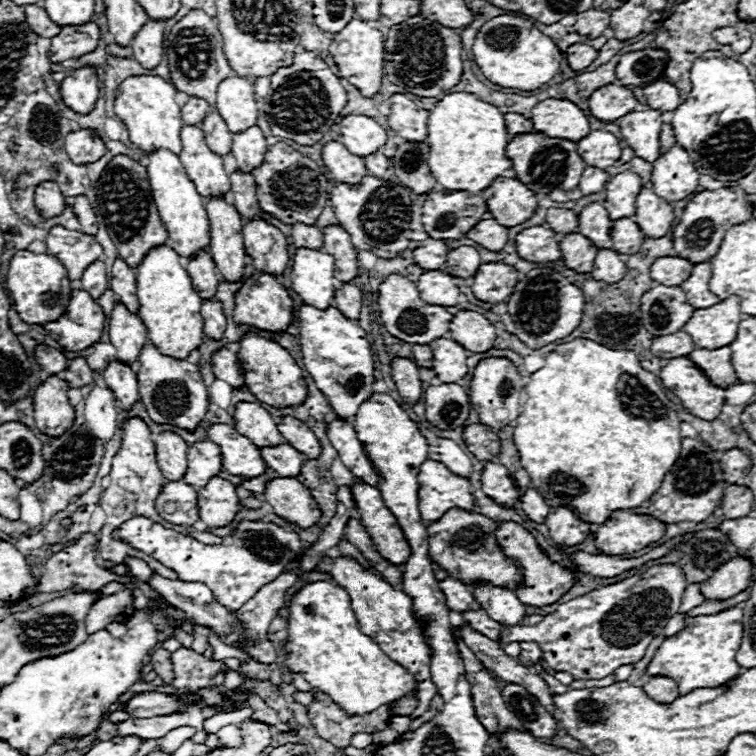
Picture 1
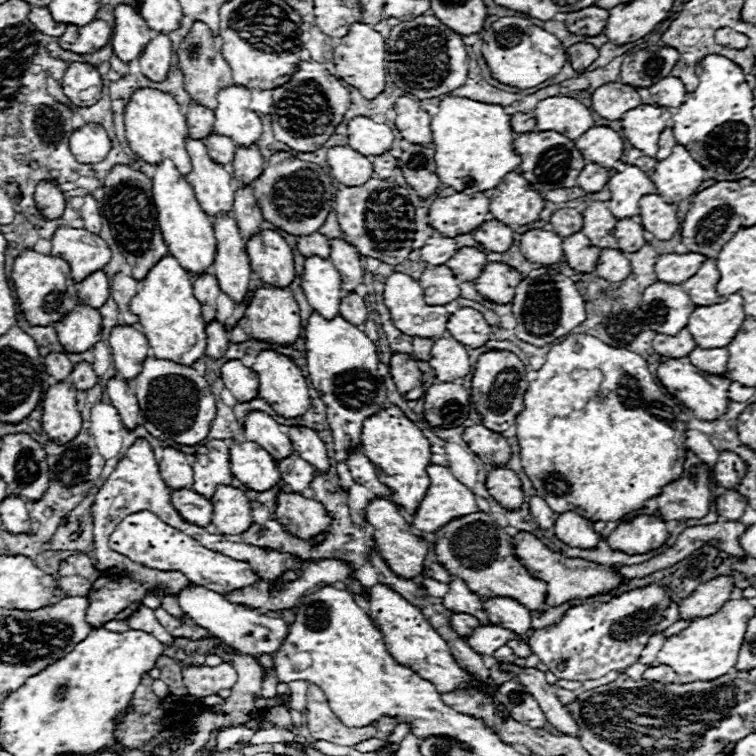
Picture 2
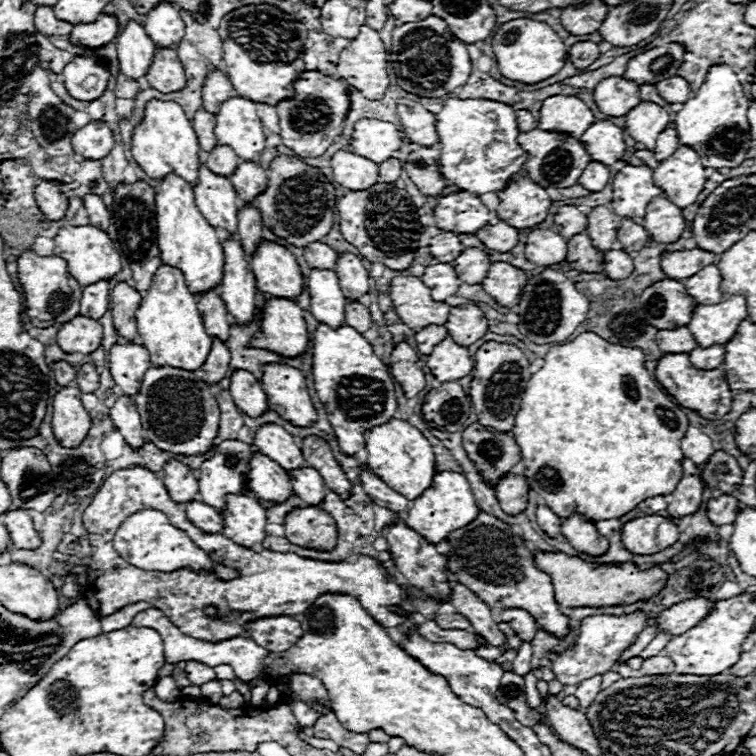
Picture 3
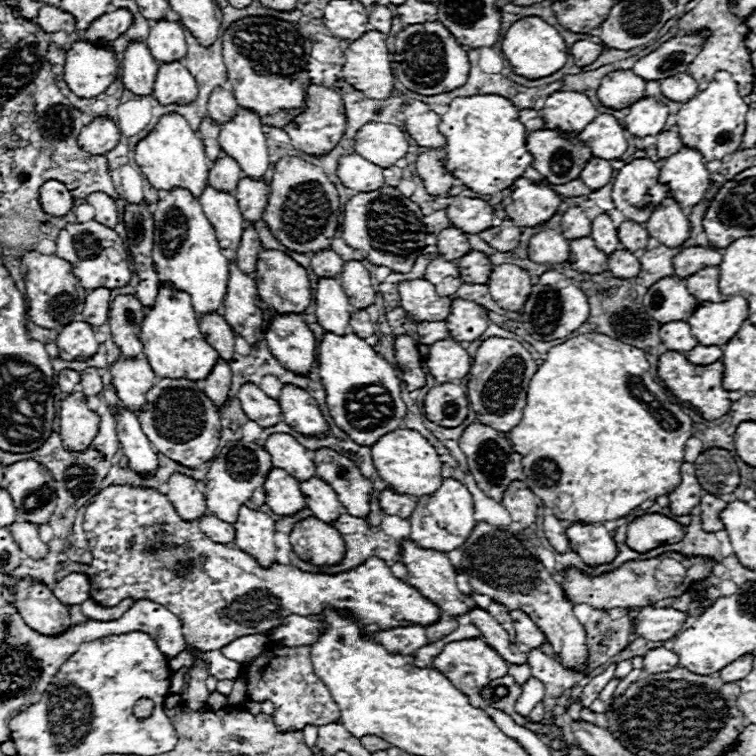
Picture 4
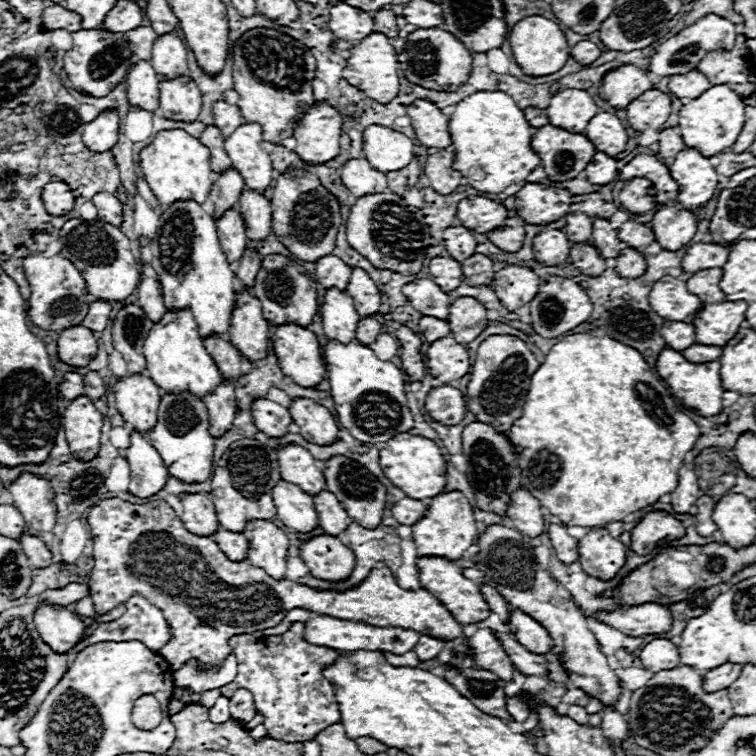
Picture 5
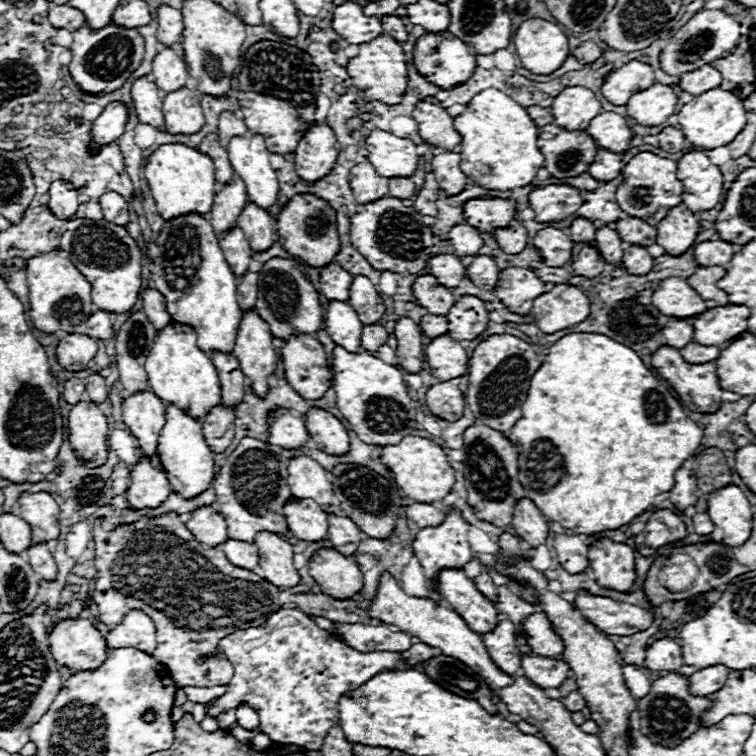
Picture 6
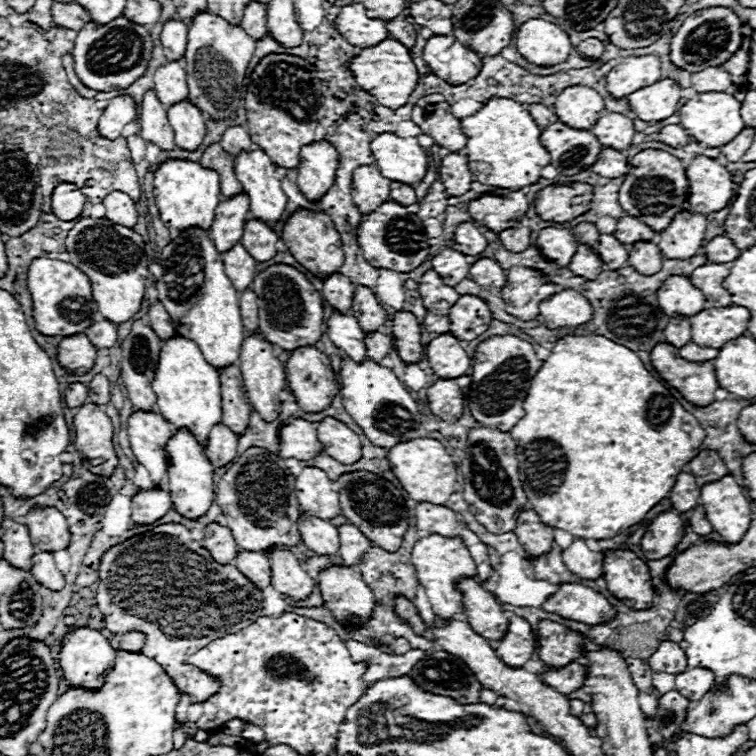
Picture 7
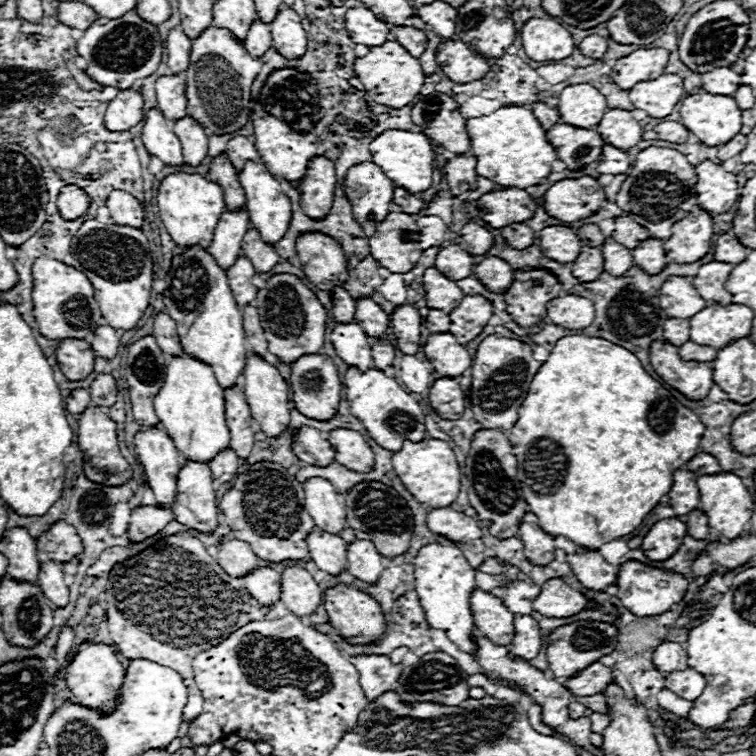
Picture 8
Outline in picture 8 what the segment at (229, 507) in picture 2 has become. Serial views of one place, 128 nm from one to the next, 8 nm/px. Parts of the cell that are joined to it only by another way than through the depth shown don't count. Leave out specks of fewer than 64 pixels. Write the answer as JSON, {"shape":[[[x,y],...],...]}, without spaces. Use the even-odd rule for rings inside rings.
{"shape":[[[288,566],[282,574],[282,602],[292,614],[302,618],[316,612],[324,602],[324,594],[310,572],[298,566]]]}

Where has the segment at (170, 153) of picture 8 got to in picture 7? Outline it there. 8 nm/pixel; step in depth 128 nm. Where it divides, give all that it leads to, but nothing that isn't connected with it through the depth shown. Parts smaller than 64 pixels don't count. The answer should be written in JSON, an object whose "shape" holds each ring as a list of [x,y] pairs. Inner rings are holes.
{"shape":[[[154,90],[144,94],[138,122],[140,122],[140,136],[146,142],[156,144],[160,150],[174,150],[176,148],[174,132],[172,132],[168,118],[166,118],[166,108],[158,102]]]}

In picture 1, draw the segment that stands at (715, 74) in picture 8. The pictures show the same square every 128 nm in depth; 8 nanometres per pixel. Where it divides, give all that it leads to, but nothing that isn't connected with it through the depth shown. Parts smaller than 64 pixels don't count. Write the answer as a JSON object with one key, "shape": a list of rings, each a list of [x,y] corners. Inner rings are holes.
{"shape":[[[656,80],[654,84],[644,88],[644,96],[650,108],[668,112],[668,110],[676,110],[676,106],[682,104],[682,98],[676,90],[674,84],[670,84],[668,80]]]}

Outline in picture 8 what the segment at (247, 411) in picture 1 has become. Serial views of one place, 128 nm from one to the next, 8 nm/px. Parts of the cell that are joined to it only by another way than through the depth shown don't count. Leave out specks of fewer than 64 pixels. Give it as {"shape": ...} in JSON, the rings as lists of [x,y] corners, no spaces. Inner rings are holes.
{"shape":[[[310,478],[304,482],[304,508],[316,522],[318,530],[340,534],[346,528],[346,506],[338,502],[334,486],[324,478]]]}

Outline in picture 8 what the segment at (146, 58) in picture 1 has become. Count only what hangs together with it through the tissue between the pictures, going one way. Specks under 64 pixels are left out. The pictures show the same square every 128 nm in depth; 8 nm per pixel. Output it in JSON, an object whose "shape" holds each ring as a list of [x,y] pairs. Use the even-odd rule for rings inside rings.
{"shape":[[[188,116],[172,122],[170,126],[172,126],[172,132],[182,142],[186,164],[198,166],[208,154],[208,134],[206,134],[206,130],[196,120],[192,120]]]}

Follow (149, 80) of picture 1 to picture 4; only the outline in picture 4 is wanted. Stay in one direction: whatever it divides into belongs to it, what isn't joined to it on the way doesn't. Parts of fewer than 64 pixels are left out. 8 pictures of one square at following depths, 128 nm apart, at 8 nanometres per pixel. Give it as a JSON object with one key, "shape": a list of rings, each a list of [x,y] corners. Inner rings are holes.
{"shape":[[[180,114],[162,116],[160,122],[148,132],[148,136],[136,144],[136,162],[156,190],[168,192],[172,186],[184,186],[184,190],[192,190],[196,198],[202,194],[202,190],[206,190],[208,172],[212,168],[202,140]]]}

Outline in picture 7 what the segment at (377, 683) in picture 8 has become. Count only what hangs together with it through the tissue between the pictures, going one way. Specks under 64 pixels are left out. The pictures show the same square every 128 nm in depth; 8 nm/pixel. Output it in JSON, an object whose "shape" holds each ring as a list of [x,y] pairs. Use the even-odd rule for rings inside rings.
{"shape":[[[348,640],[346,642],[348,652],[352,654],[354,662],[368,662],[368,670],[364,672],[364,682],[370,686],[372,682],[378,682],[380,678],[400,678],[410,672],[410,668],[420,660],[432,653],[440,651],[438,647],[428,651],[408,650],[406,654],[386,654],[380,648],[366,646],[362,642]]]}

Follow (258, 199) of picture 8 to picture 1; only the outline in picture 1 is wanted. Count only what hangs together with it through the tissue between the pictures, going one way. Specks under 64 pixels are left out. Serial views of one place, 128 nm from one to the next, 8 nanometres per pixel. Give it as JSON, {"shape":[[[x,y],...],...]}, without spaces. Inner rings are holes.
{"shape":[[[236,74],[222,80],[216,94],[216,112],[234,134],[248,130],[248,126],[256,126],[258,108],[252,84]]]}

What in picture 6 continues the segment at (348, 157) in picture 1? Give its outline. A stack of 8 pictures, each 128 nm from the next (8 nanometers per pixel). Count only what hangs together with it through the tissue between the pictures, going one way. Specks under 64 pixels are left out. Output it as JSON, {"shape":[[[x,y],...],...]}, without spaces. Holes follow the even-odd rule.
{"shape":[[[362,162],[350,170],[350,188],[358,204],[368,204],[388,196],[388,178],[378,176],[370,162]]]}

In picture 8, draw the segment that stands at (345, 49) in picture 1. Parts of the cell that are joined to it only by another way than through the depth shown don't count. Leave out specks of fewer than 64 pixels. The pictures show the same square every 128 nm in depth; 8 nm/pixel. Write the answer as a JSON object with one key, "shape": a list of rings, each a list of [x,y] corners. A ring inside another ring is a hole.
{"shape":[[[388,40],[382,46],[374,46],[364,58],[358,58],[354,62],[354,72],[368,90],[368,94],[374,98],[374,102],[390,108],[408,106],[420,94],[420,88],[424,86],[426,78],[420,62],[414,56],[410,56],[410,52],[404,50],[404,46],[396,40]]]}

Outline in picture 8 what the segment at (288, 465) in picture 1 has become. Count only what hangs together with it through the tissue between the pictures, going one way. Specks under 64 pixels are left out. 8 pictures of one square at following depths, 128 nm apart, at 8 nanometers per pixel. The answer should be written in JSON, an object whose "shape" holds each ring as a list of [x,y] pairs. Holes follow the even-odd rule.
{"shape":[[[356,540],[346,548],[348,558],[348,572],[362,582],[376,582],[380,578],[384,564],[382,556],[368,540]]]}

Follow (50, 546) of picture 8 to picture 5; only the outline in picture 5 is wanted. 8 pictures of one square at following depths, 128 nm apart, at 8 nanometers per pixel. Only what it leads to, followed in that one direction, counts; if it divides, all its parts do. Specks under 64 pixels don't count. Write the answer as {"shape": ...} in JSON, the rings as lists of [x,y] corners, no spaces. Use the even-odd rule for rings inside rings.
{"shape":[[[26,472],[10,486],[10,494],[14,506],[20,510],[20,514],[24,514],[24,522],[30,534],[42,536],[54,530],[56,504],[54,490],[48,480],[36,478]]]}

